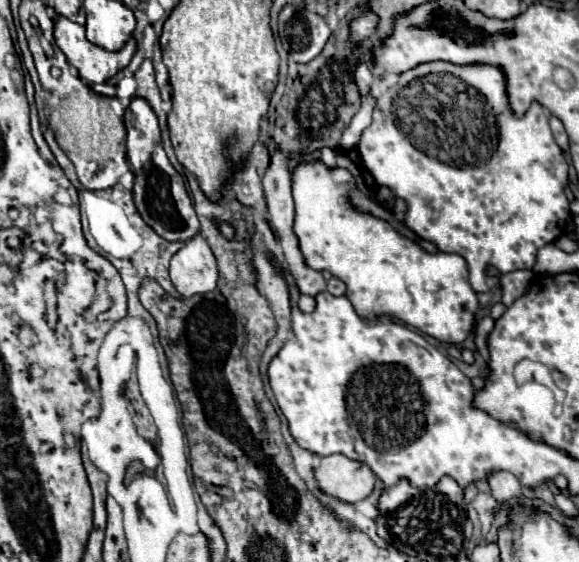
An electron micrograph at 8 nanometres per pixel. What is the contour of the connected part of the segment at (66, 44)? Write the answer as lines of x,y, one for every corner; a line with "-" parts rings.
60,17
60,19
58,19
58,23
56,23
56,27
54,27
54,39
56,39
56,45
62,49
62,53
66,55
68,63
78,69
80,79
86,81
86,83
90,83
90,85
92,85
92,83
106,83
108,79
112,79
120,69
124,69
124,67
130,63
130,59
132,59
134,53
136,53
137,46
137,41
132,37
132,39
128,40
128,43
124,45
124,49
114,51
114,53
112,53
112,51
104,51
102,47
96,47
96,45
88,43
84,27
78,25
78,23
74,23
74,21
70,21
70,19
66,19
66,17

